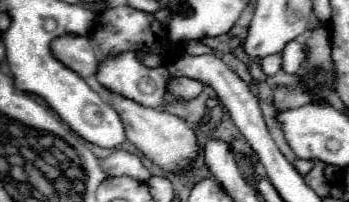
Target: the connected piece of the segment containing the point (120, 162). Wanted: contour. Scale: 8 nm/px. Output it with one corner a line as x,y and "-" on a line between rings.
113,150
107,158
101,160
101,168
107,176
129,176
139,182
149,178
149,170
143,166
141,158
127,150

